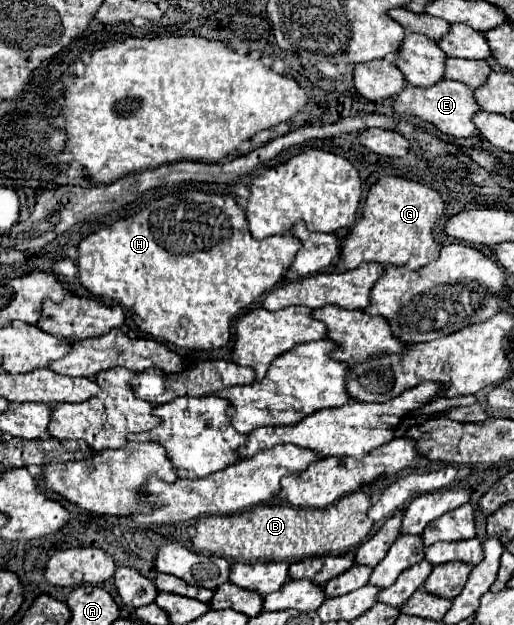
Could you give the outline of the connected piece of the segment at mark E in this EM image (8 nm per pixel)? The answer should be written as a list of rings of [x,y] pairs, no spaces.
[[[440,81],[428,89],[422,87],[406,87],[400,91],[400,95],[394,101],[394,111],[398,115],[412,115],[418,117],[422,121],[428,121],[432,125],[436,125],[444,135],[450,137],[474,137],[478,135],[476,125],[472,123],[474,115],[480,111],[480,105],[474,97],[474,89],[468,85],[462,85],[460,81]]]

